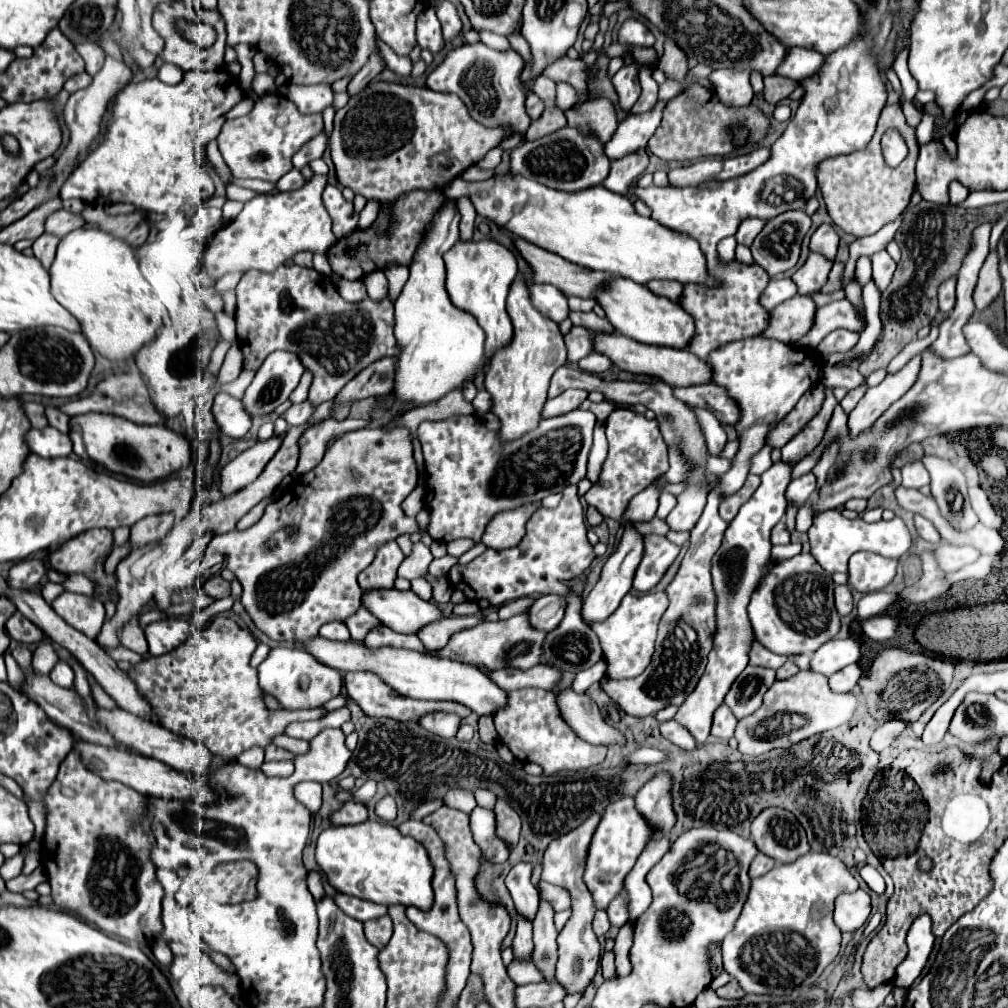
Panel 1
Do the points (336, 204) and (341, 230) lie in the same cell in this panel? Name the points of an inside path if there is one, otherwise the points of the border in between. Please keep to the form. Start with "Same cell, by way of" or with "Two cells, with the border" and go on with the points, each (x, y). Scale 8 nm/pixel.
Same cell, by way of (331, 206)

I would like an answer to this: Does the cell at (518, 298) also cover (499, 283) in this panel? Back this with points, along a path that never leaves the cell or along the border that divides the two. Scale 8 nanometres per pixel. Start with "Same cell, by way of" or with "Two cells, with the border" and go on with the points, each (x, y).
Two cells, with the border (487, 362), (495, 350), (504, 348), (507, 344), (511, 343), (513, 325), (506, 309), (506, 299), (511, 284), (518, 273)

